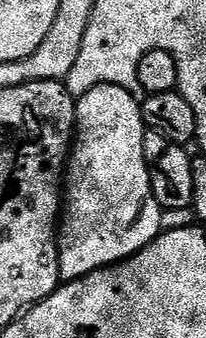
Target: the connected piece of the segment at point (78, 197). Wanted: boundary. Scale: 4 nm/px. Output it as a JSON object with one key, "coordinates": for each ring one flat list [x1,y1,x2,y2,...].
{"coordinates":[[102,84,76,99,75,137,67,159,67,189,63,194,63,213,59,218,57,236,62,283,86,278,96,270,112,268,140,252,162,233,162,208,151,192,151,164,143,156,143,136,147,127,141,115,141,102,133,96,133,90]]}

